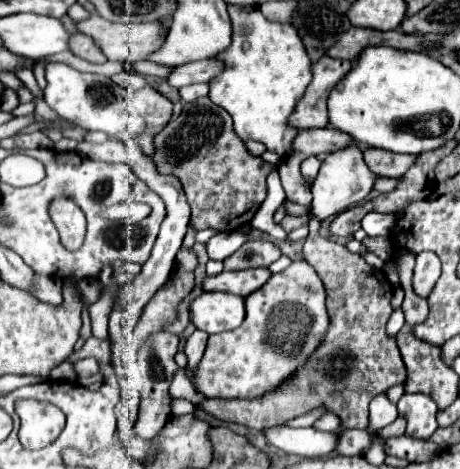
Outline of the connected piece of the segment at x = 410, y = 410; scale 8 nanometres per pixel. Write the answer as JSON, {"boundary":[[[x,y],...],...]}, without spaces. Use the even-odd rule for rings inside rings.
{"boundary":[[[404,394],[396,404],[400,416],[408,422],[408,436],[410,438],[428,438],[438,428],[436,422],[436,404],[426,394]]]}

